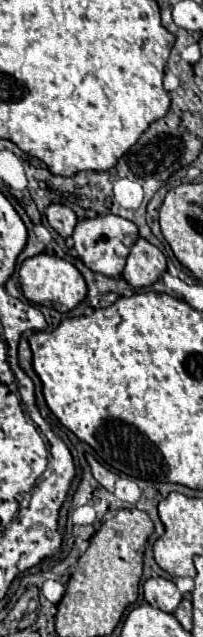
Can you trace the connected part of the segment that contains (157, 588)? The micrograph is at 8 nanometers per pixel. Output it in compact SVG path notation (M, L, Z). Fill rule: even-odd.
M150 578L144 582L144 598L150 606L162 612L174 612L182 600L182 594L172 580Z

